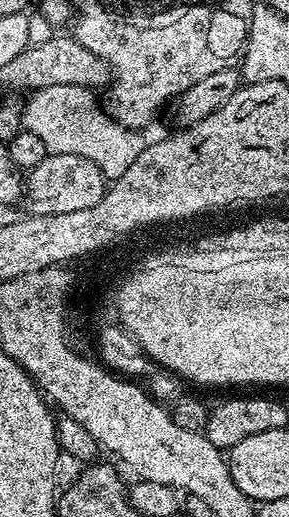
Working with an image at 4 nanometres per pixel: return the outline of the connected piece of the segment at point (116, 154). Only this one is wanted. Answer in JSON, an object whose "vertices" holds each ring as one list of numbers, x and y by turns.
{"vertices":[[52,85,33,92,24,103,25,130,36,133,51,155,75,155,92,161,107,180,128,173,128,165,142,152,144,140,137,130,121,127,89,87]]}

